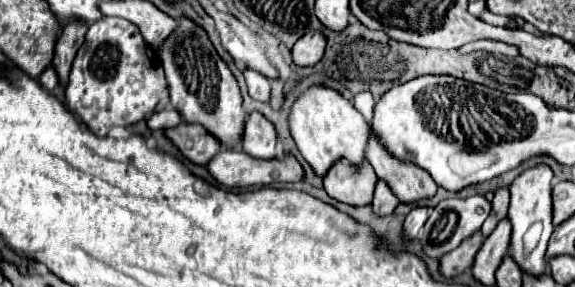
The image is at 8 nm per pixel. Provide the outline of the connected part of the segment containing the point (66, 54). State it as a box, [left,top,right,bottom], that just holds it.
[52,21,88,89]

